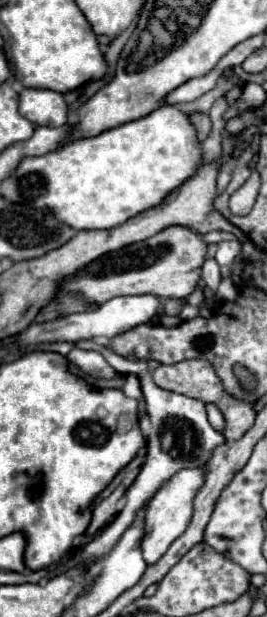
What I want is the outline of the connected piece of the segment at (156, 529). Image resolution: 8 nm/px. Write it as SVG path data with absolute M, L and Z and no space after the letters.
M199 466L199 468L183 468L179 470L175 476L171 476L171 480L167 480L157 492L155 496L149 500L147 510L145 510L145 538L141 542L143 548L143 558L147 564L155 564L165 552L167 548L185 532L185 528L191 522L193 516L193 500L197 496L197 492L201 490L201 486L205 484L205 476L207 476L207 466Z

